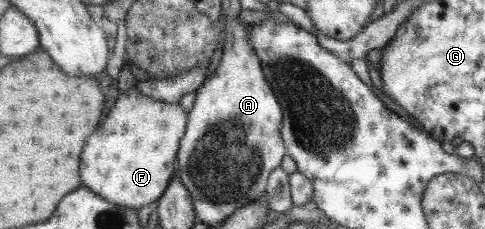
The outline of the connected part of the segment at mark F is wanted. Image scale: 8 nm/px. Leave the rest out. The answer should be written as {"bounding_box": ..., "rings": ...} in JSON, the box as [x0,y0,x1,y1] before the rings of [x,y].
{"bounding_box":[81,88,188,210],"rings":[[[130,88],[125,92],[119,92],[115,105],[111,107],[111,110],[107,110],[107,116],[105,120],[101,122],[101,126],[97,126],[97,130],[93,132],[93,138],[89,138],[89,142],[85,142],[85,154],[81,154],[81,184],[83,187],[88,187],[93,194],[100,195],[101,198],[107,202],[116,204],[117,206],[124,206],[125,208],[131,208],[138,210],[145,204],[151,204],[155,200],[159,200],[159,196],[163,196],[164,190],[168,186],[169,176],[173,174],[173,156],[177,152],[177,142],[179,138],[184,136],[184,130],[188,124],[188,114],[183,112],[183,109],[179,107],[177,103],[165,103],[161,100],[155,100],[149,98],[149,96],[141,95],[141,92],[135,88]]]}

